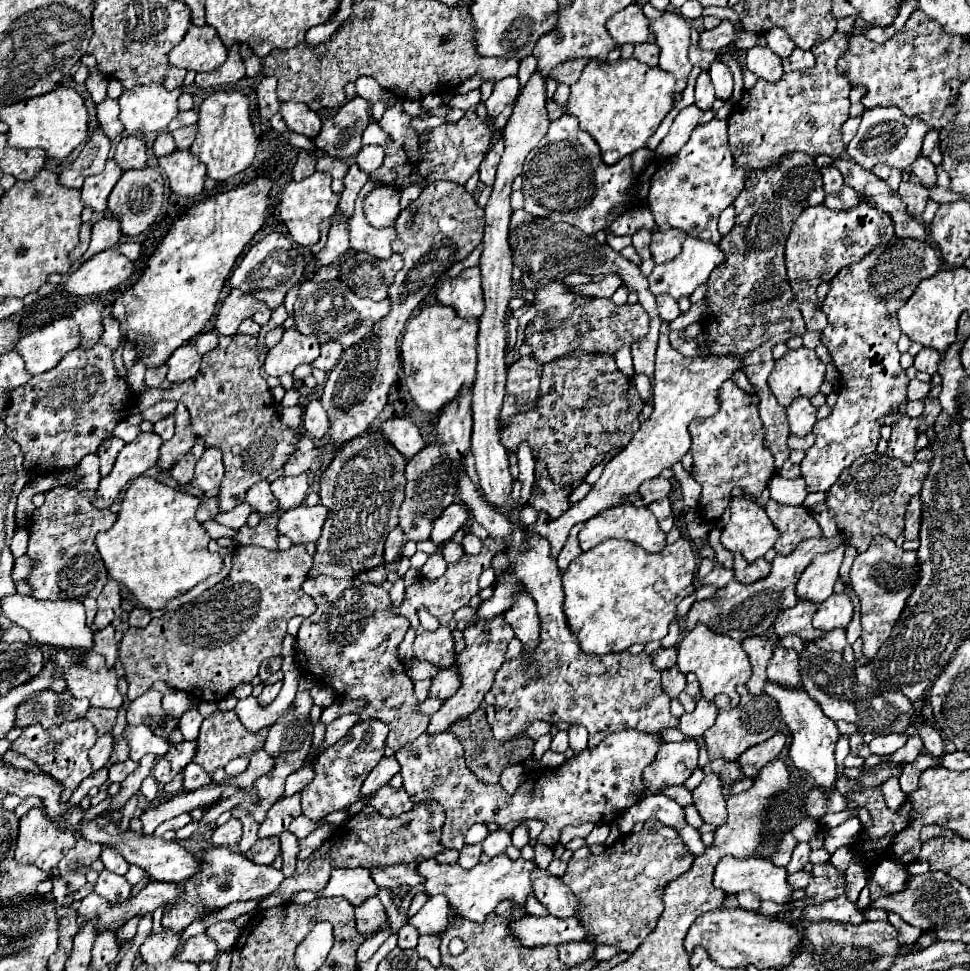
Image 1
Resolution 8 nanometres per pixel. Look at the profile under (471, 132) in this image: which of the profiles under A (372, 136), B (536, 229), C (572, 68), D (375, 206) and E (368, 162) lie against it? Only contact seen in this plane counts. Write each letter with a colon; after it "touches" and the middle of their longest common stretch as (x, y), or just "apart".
A: touches (387, 133)
B: apart
C: apart
D: touches (390, 185)
E: touches (381, 163)

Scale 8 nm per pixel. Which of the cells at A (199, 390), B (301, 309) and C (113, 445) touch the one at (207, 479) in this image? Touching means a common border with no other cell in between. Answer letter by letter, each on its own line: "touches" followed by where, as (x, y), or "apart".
A: touches (222, 464)
B: apart
C: apart

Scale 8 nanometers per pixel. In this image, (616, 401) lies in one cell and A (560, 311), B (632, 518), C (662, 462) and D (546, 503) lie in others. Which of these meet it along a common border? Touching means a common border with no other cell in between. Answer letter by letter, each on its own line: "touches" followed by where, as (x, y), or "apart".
A: touches (576, 353)
B: apart
C: touches (633, 434)
D: touches (549, 476)

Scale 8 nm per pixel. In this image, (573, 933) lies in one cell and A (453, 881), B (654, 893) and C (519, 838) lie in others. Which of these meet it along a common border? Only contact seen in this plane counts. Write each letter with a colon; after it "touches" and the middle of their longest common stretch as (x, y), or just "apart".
A: touches (521, 918)
B: touches (585, 929)
C: apart

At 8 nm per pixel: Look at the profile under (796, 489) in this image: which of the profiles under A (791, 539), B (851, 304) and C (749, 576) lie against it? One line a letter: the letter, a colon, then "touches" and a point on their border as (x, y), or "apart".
A: touches (785, 503)
B: touches (805, 484)
C: apart

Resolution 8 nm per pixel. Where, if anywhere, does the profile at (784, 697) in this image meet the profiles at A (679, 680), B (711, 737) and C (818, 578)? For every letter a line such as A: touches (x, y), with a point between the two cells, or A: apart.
A: apart
B: touches (775, 701)
C: apart

